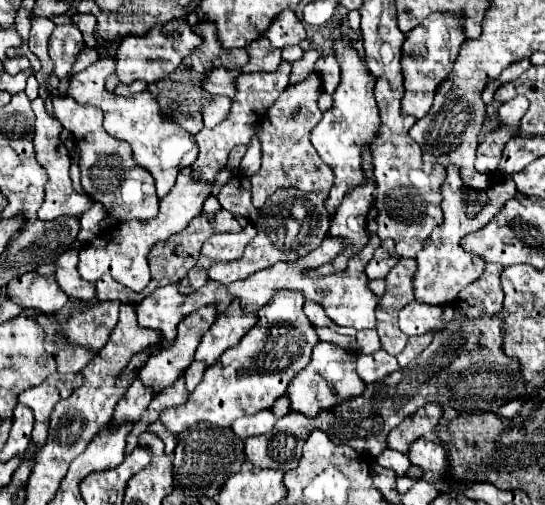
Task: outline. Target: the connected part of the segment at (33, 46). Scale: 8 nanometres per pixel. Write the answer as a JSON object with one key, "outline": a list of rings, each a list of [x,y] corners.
{"outline":[[[32,16],[32,30],[30,30],[30,40],[28,40],[28,48],[32,54],[38,56],[38,60],[42,62],[42,68],[36,72],[36,80],[40,84],[40,96],[46,100],[48,112],[52,112],[52,92],[46,90],[46,82],[48,82],[48,74],[52,74],[54,66],[52,60],[48,56],[48,38],[54,30],[54,22],[48,18],[34,18]]]}

